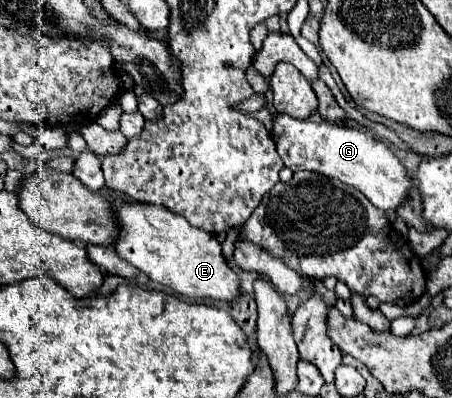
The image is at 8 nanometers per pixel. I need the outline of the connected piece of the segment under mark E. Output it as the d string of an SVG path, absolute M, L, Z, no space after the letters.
M112 201L118 233L114 237L114 251L120 259L128 261L152 281L170 287L186 297L210 297L232 301L240 293L238 275L228 267L222 257L220 243L214 235L192 227L182 215L162 205Z

